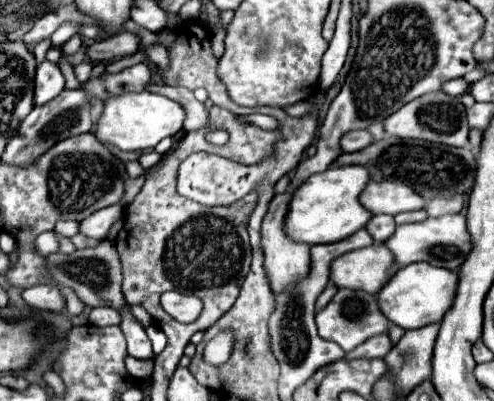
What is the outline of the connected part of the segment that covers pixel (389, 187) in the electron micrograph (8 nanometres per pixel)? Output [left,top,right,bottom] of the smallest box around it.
[359,180,425,216]

